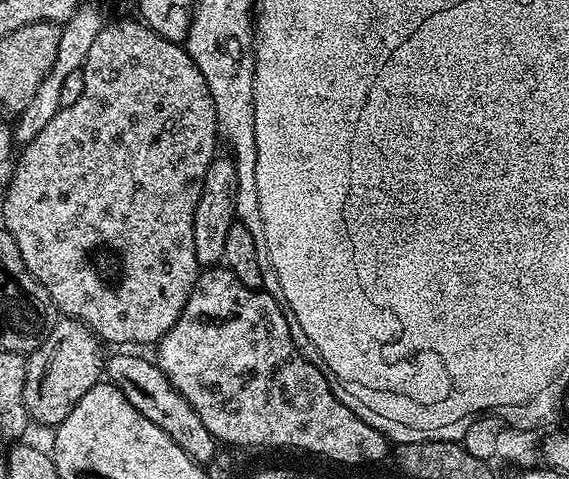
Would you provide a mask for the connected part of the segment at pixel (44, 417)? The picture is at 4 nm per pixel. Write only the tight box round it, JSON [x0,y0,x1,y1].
[24,317,102,428]

